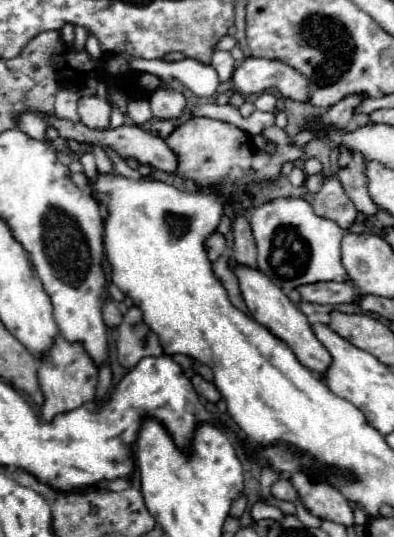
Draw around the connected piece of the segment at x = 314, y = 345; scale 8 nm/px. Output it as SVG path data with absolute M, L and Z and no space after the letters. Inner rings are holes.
M230 260L228 262L232 272L238 276L238 282L240 282L240 290L242 290L242 296L244 296L244 302L248 306L248 310L252 312L252 318L268 328L276 338L280 338L292 352L294 356L298 358L298 362L302 366L306 366L308 370L312 372L318 372L318 374L324 374L326 372L326 366L330 366L330 354L328 350L318 342L318 338L314 338L314 332L310 328L310 322L308 318L288 300L288 296L278 288L274 286L274 282L270 282L270 278L266 278L266 274L262 274L258 268L250 268L250 266L244 266L244 264L238 264L236 260Z

